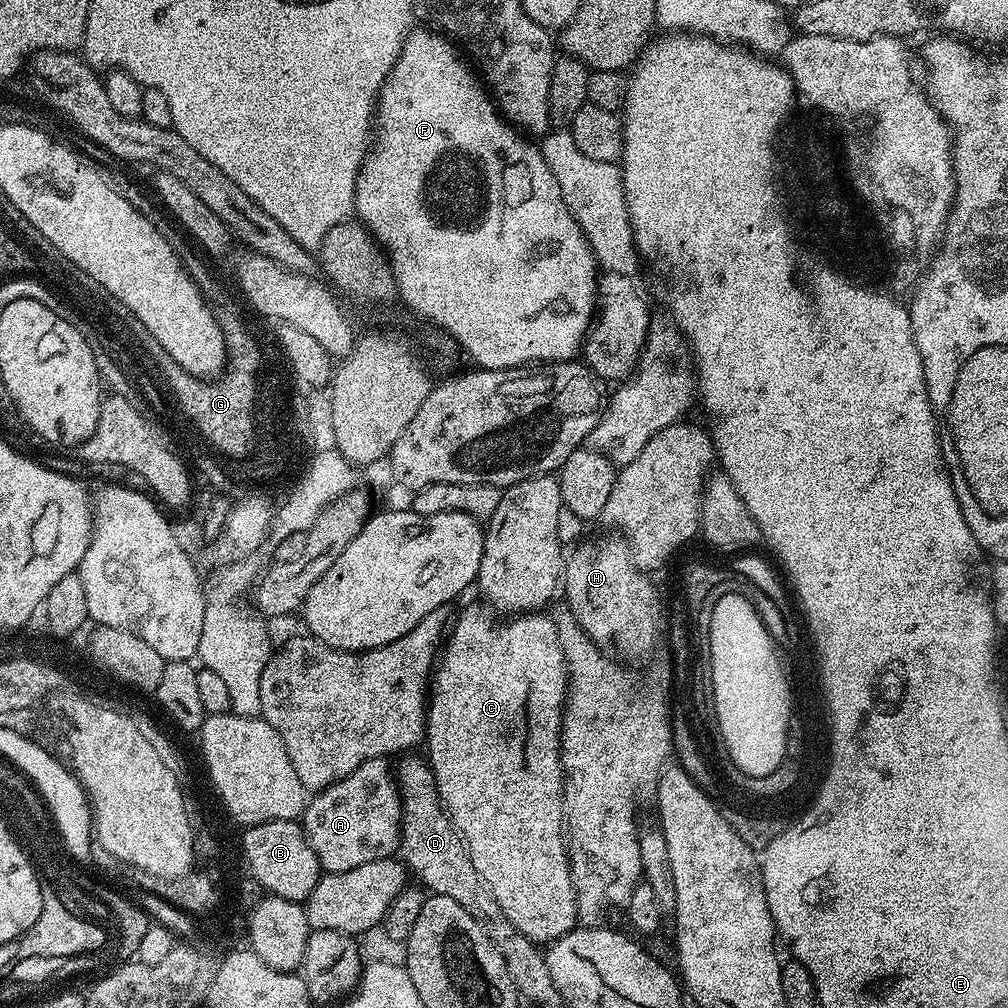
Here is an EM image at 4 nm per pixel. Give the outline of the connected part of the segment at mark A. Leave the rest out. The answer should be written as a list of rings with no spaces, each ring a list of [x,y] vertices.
[[[392,750],[370,754],[358,770],[330,786],[307,809],[308,835],[328,868],[345,868],[401,847],[407,789],[406,775],[400,770],[396,756]]]

